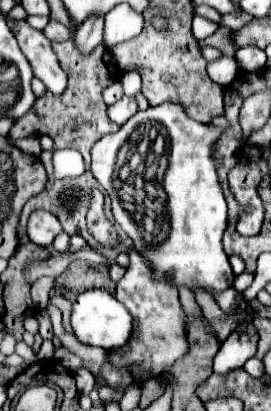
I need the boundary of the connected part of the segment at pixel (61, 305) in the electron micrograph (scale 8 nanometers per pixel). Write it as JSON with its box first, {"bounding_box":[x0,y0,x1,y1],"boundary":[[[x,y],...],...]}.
{"bounding_box":[50,295,73,335],"boundary":[[[56,295],[56,297],[52,297],[52,299],[50,299],[50,303],[52,303],[52,305],[56,305],[56,307],[60,309],[62,312],[62,323],[64,329],[66,332],[73,335],[70,324],[70,307],[72,307],[72,305],[70,305],[70,301],[68,301],[68,299],[64,299],[62,295]]]}

